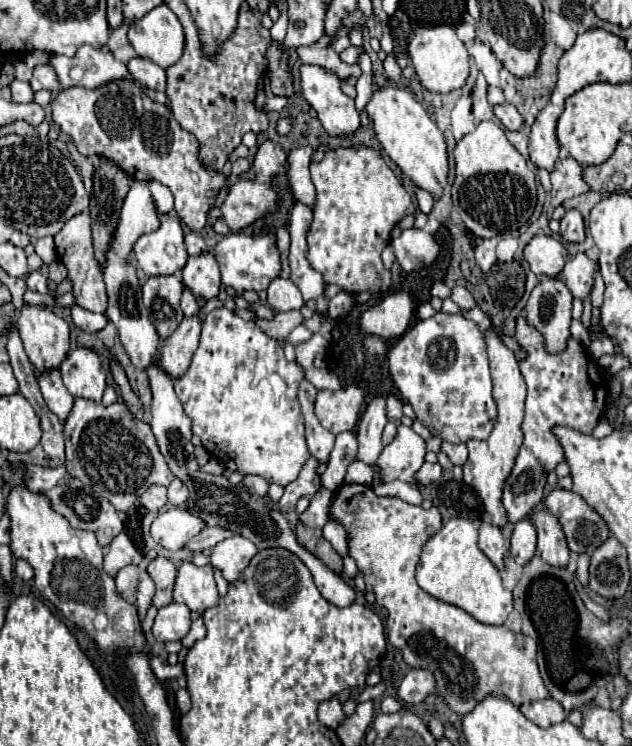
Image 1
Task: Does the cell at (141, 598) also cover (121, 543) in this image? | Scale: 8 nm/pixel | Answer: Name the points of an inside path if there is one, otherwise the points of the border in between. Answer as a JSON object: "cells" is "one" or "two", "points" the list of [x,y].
{"cells":"two","points":[[114,578],[119,574],[119,571],[123,569],[124,566],[140,566],[143,564]]}

